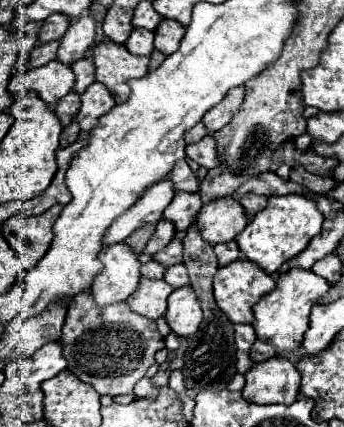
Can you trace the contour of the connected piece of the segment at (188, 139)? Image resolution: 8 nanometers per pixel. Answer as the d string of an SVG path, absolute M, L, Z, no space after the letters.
M199 122L197 126L193 126L191 130L187 130L185 132L185 144L193 144L193 142L199 142L203 136L207 136L209 132L207 132L207 128Z

